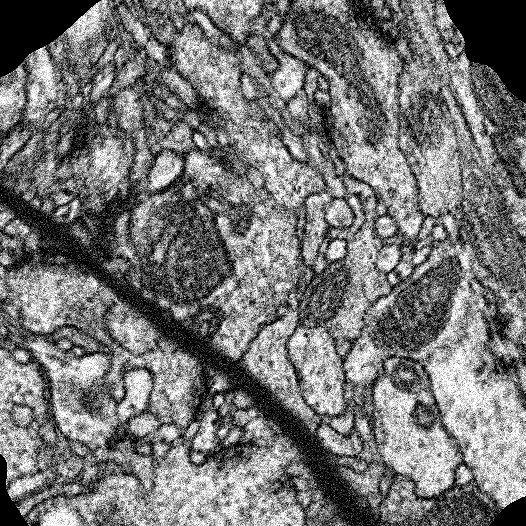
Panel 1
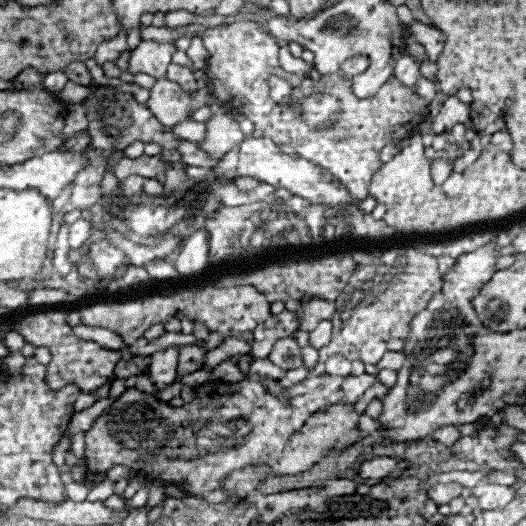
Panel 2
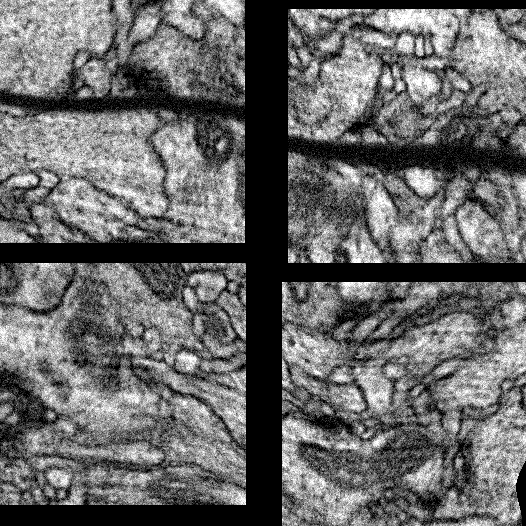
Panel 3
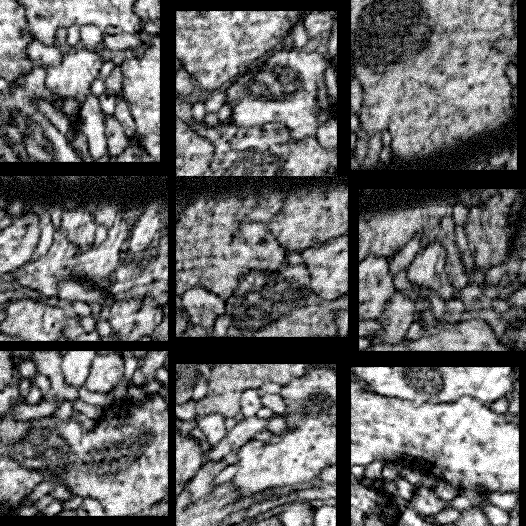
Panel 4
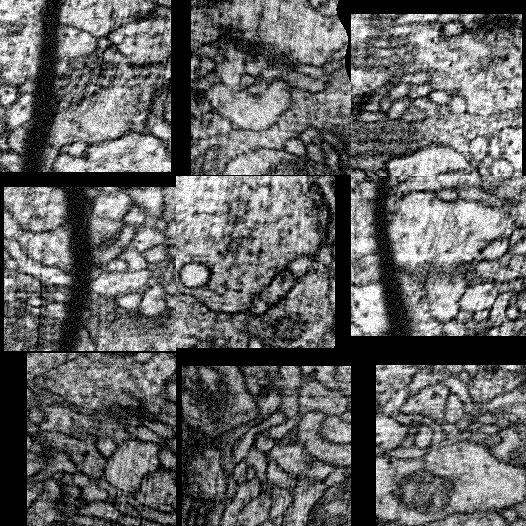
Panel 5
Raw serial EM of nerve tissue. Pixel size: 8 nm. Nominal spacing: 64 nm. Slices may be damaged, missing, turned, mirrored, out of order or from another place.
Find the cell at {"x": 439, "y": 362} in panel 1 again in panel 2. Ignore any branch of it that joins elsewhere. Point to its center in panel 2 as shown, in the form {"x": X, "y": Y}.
{"x": 453, "y": 371}

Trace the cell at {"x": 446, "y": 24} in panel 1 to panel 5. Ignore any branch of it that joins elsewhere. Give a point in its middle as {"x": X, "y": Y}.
{"x": 480, "y": 146}

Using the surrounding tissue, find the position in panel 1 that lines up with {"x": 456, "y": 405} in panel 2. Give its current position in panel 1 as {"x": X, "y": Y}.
{"x": 466, "y": 301}

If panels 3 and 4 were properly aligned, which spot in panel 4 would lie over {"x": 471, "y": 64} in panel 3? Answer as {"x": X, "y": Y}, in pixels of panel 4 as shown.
{"x": 8, "y": 55}

